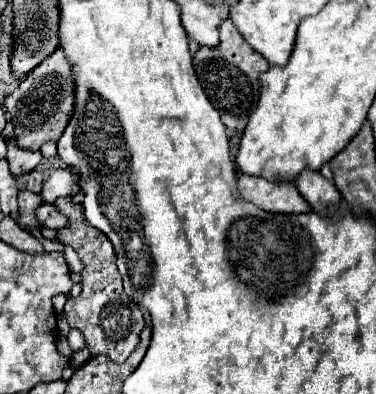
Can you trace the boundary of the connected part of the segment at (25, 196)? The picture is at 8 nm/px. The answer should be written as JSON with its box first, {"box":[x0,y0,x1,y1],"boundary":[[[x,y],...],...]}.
{"box":[19,190,41,228],"boundary":[[[29,190],[19,192],[19,226],[21,228],[39,228],[35,220],[35,210],[41,204],[41,196],[33,194]]]}

